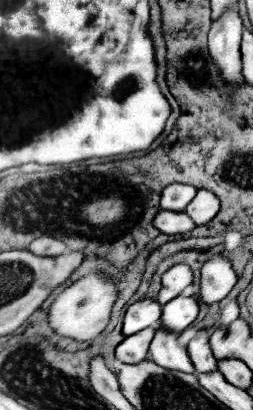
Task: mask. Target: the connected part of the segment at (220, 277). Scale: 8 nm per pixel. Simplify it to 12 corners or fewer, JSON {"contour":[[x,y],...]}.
{"contour":[[224,255],[202,267],[200,299],[220,303],[234,287],[236,273]]}

